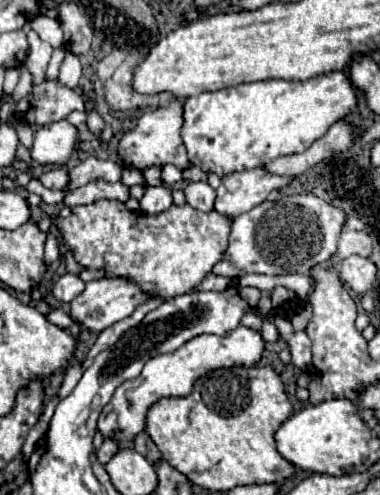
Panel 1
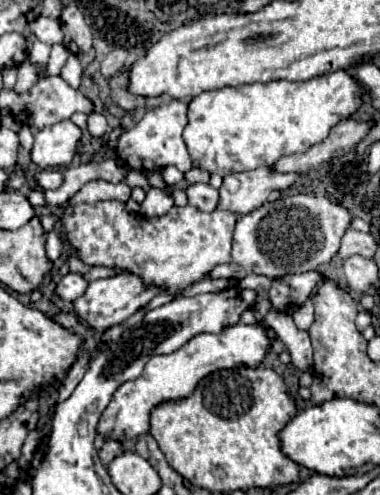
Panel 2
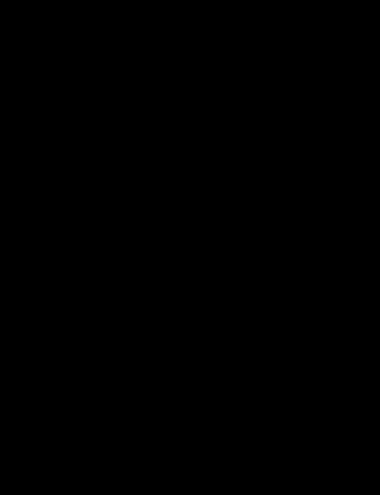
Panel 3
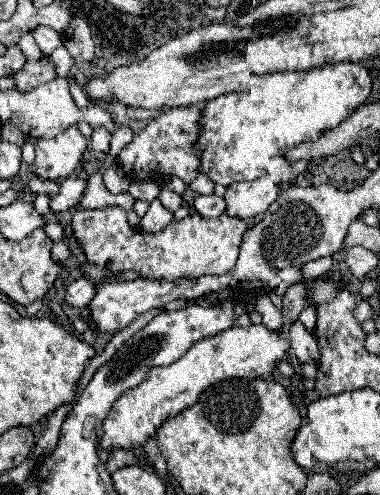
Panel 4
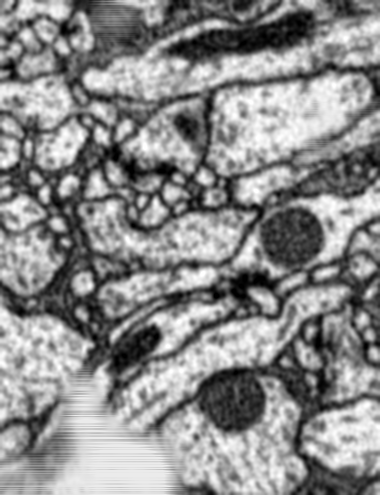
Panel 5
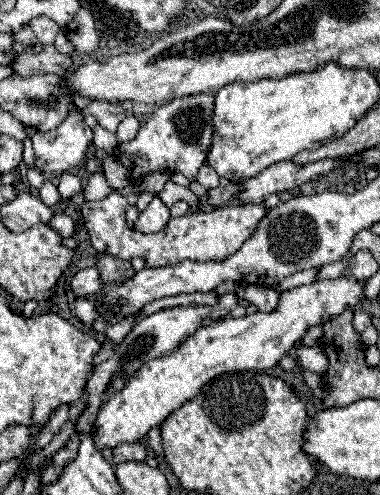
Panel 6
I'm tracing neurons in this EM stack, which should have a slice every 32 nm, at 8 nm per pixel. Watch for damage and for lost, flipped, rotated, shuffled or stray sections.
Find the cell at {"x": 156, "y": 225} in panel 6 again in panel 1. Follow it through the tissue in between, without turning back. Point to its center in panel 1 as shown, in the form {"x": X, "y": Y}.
{"x": 157, "y": 200}

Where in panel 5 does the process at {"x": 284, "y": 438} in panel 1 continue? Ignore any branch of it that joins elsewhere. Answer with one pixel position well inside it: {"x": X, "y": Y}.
{"x": 363, "y": 440}

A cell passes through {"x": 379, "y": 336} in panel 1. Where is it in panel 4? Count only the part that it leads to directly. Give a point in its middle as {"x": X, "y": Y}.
{"x": 375, "y": 344}

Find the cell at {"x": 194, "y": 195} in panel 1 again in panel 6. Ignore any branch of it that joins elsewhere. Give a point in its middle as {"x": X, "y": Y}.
{"x": 217, "y": 197}

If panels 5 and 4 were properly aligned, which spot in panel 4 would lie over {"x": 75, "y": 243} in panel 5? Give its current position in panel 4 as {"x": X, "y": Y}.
{"x": 76, "y": 251}

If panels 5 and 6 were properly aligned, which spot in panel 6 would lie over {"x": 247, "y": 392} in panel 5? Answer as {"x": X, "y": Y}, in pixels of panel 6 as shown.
{"x": 247, "y": 392}

